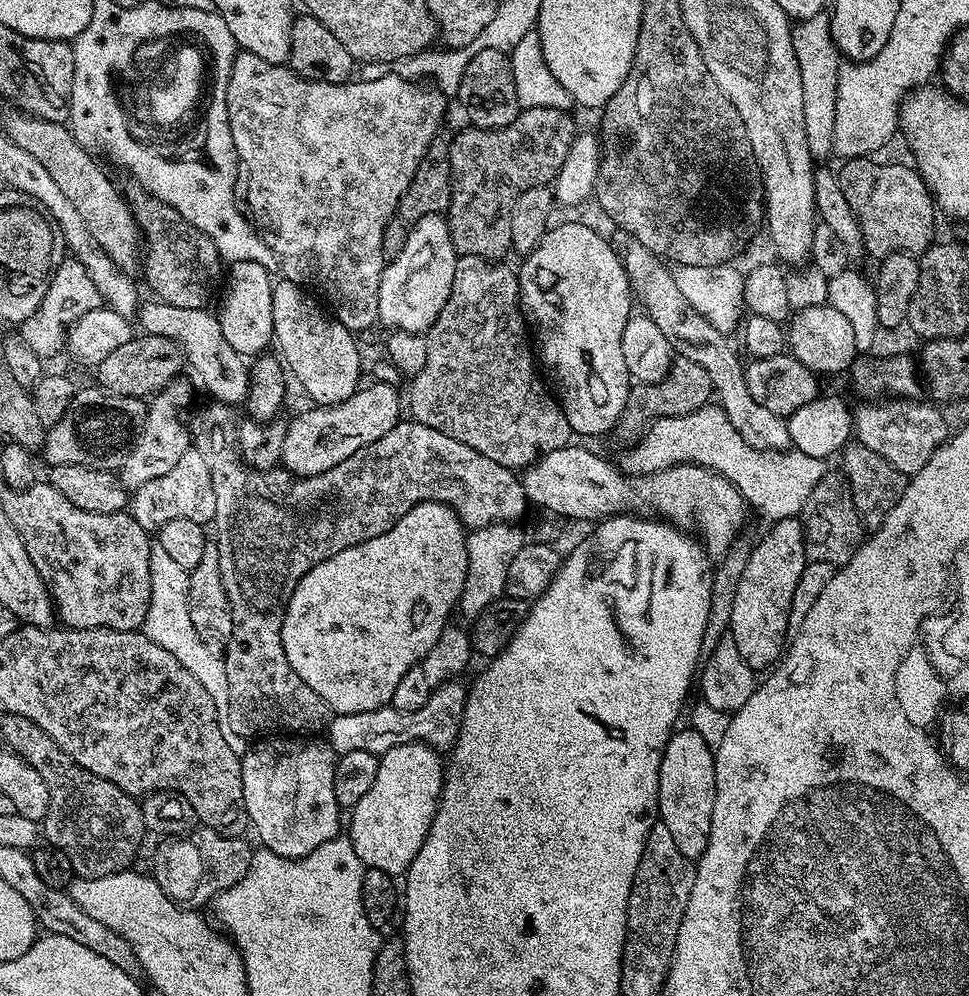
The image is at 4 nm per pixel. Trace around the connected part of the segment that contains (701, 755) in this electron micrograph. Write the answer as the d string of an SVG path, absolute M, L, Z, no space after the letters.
M690 726L682 728L673 731L662 754L662 766L658 770L658 820L670 830L681 854L695 862L706 850L706 842L710 842L716 797L716 753L702 734Z

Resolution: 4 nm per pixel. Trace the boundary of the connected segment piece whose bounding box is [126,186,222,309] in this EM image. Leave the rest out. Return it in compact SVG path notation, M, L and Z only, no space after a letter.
M132 186L126 192L126 199L142 237L144 280L152 287L151 295L170 306L204 308L207 305L209 281L222 265L222 257L213 240L182 218L174 206L150 195L144 188Z

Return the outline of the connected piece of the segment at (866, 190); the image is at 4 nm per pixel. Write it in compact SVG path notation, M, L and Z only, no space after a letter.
M876 158L844 160L842 166L844 169L838 172L840 185L850 202L850 210L854 210L860 223L865 253L877 252L877 257L883 258L896 252L923 254L932 247L937 239L938 209L932 199L932 191L915 167L880 165Z

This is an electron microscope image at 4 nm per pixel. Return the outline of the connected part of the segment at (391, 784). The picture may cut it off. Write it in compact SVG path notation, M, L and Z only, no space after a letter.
M428 744L394 746L394 750L386 750L380 757L374 786L350 810L352 845L365 869L382 870L393 878L407 873L410 862L422 850L422 842L440 805L445 767L441 753Z

